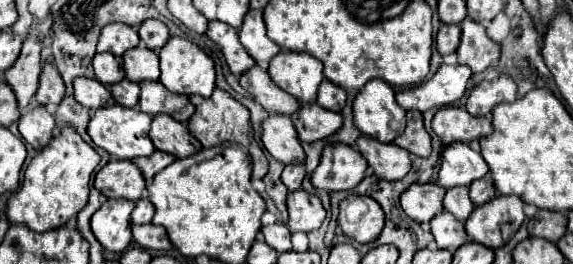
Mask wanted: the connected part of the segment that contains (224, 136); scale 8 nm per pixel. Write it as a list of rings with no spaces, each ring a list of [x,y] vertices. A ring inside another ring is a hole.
[[[216,88],[210,98],[192,96],[190,102],[196,106],[196,112],[190,118],[190,122],[188,122],[188,130],[200,140],[200,144],[204,148],[216,146],[220,142],[234,142],[234,144],[244,146],[250,152],[250,158],[252,158],[252,178],[264,178],[266,172],[268,172],[268,160],[266,160],[264,152],[260,150],[258,142],[252,136],[252,126],[250,126],[248,110],[240,102],[236,102],[228,92],[224,92],[220,88]]]

